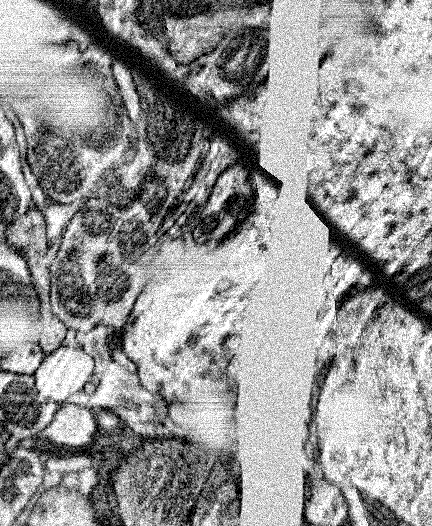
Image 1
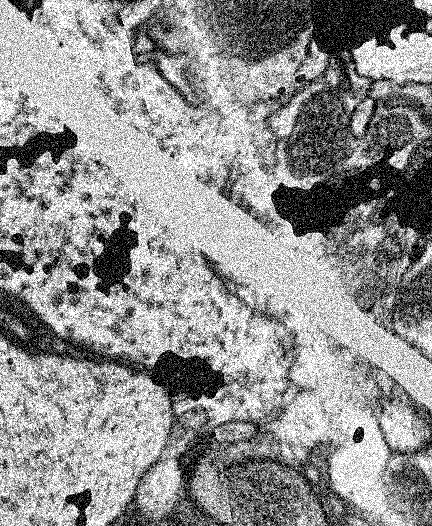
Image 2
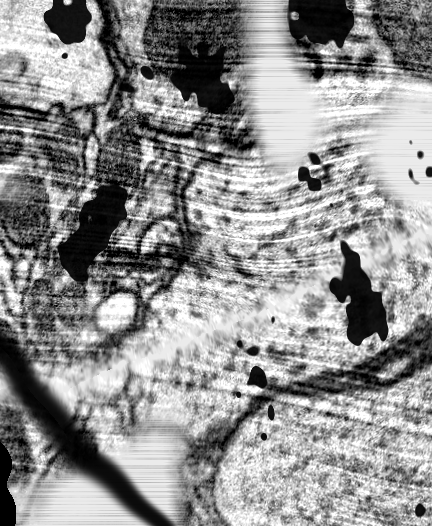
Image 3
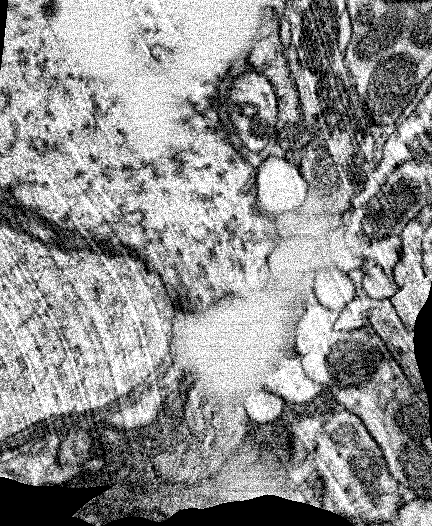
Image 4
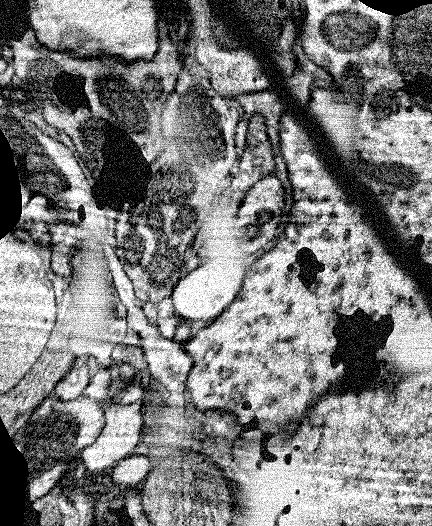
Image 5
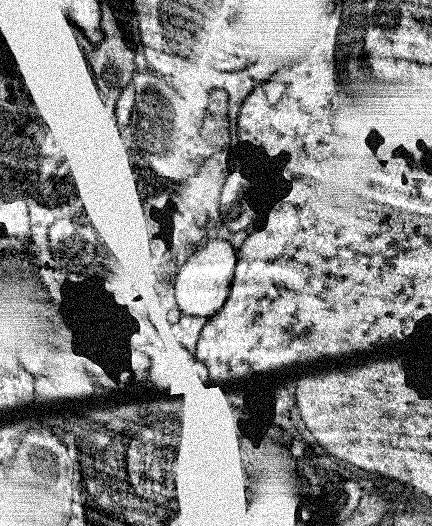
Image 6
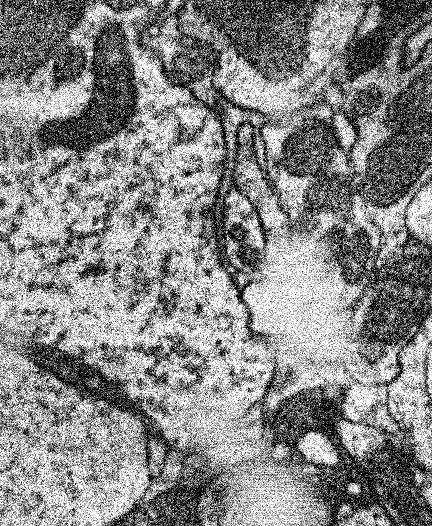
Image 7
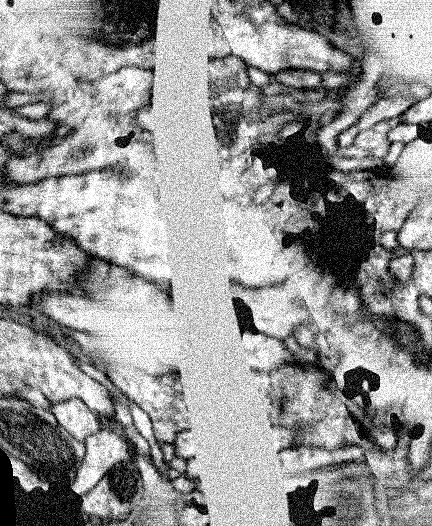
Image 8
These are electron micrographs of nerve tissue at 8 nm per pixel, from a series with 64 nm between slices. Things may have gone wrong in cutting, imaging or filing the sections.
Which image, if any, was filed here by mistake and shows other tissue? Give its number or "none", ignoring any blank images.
8

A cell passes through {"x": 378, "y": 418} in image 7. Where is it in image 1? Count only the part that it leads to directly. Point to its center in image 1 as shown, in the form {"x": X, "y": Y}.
{"x": 27, "y": 359}

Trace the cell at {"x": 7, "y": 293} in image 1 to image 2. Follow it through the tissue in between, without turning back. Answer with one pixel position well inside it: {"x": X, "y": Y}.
{"x": 421, "y": 293}

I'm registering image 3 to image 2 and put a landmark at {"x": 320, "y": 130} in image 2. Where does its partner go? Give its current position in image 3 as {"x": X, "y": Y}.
{"x": 120, "y": 166}

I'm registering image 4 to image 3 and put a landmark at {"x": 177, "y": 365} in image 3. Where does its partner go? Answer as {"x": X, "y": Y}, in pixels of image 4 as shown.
{"x": 226, "y": 247}

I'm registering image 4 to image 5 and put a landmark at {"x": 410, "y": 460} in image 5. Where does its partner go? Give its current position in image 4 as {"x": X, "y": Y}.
{"x": 49, "y": 311}

